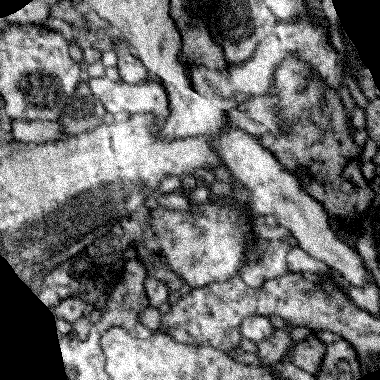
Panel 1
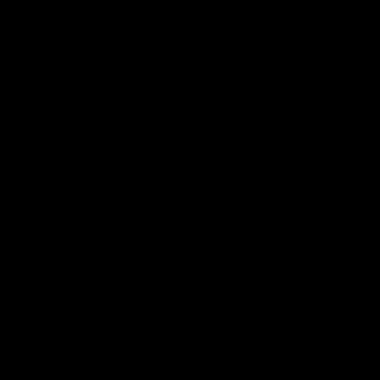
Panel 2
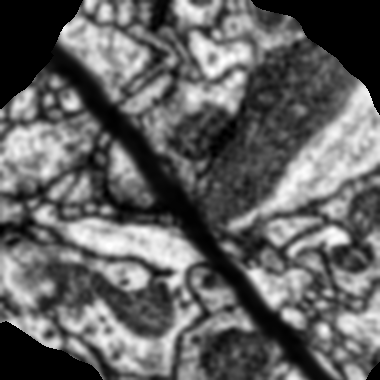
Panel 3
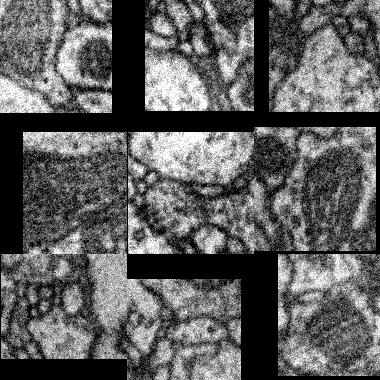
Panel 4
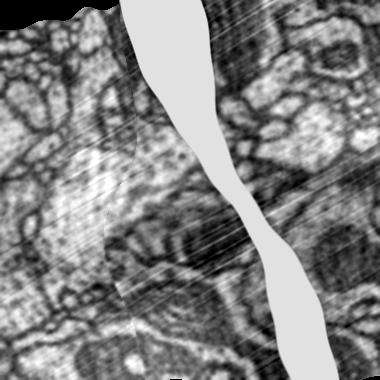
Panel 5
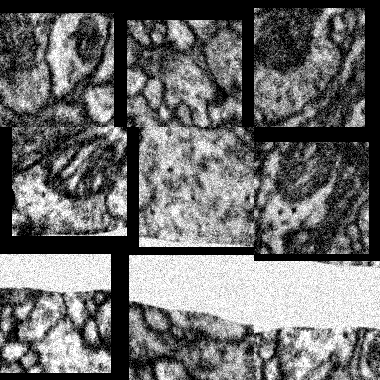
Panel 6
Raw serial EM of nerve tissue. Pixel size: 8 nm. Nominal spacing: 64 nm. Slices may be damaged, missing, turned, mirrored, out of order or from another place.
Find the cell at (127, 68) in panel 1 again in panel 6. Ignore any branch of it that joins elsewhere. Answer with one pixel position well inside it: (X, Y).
(180, 36)

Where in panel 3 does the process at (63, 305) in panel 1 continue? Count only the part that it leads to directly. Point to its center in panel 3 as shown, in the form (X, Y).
(216, 60)

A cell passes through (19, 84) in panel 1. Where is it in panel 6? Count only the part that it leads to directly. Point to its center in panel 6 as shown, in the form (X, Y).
(77, 37)

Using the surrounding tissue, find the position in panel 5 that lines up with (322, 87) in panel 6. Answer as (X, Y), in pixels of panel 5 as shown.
(261, 323)

